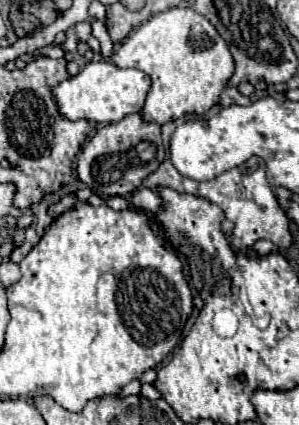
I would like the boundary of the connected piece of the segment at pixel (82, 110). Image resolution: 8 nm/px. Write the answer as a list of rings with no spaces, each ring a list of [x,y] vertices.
[[[88,62],[76,76],[60,82],[52,88],[52,98],[58,112],[66,120],[90,120],[98,124],[120,122],[128,114],[136,114],[144,106],[144,98],[150,90],[150,76],[136,68],[118,68],[112,62]]]

